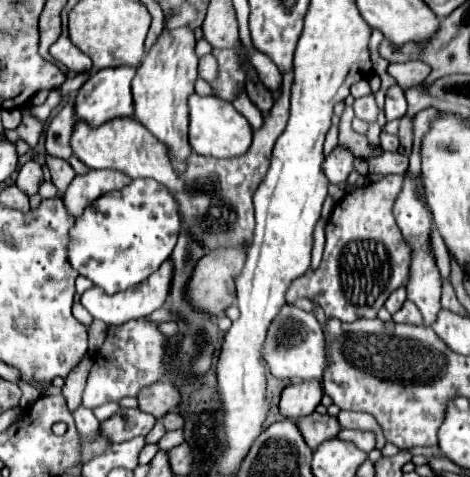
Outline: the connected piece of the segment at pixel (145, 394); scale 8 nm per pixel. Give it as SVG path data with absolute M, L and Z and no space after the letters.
M157 382L149 388L143 388L137 396L139 410L153 414L155 418L165 416L179 404L179 392L171 382Z

